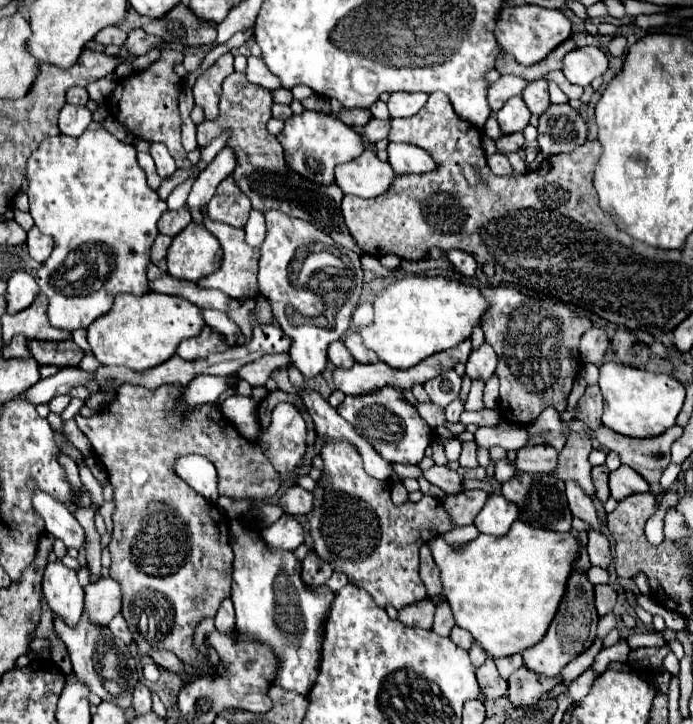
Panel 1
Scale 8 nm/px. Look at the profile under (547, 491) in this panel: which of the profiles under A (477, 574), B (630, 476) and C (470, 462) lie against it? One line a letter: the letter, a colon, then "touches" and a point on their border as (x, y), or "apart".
A: touches (543, 528)
B: apart
C: apart

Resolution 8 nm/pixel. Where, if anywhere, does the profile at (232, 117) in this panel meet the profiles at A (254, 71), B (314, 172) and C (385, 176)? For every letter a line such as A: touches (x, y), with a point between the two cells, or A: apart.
A: touches (256, 84)
B: touches (296, 170)
C: touches (339, 187)

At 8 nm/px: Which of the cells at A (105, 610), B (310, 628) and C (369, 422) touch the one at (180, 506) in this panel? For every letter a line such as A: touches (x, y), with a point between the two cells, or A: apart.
A: touches (121, 590)
B: touches (233, 558)
C: apart

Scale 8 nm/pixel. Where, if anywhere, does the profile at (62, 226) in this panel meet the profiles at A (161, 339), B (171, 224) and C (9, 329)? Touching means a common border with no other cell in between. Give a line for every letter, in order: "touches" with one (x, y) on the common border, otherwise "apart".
A: touches (113, 304)
B: touches (158, 221)
C: touches (47, 316)

